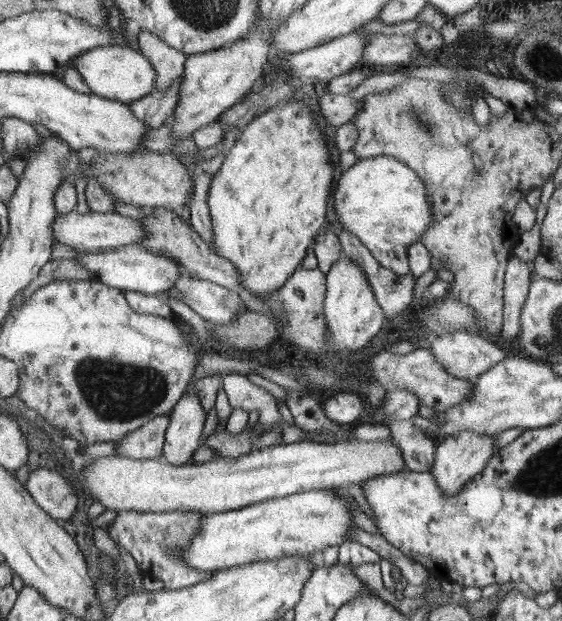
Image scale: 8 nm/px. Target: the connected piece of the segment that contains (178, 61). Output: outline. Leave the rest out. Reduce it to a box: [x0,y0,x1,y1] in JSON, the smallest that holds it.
[138,29,187,91]

